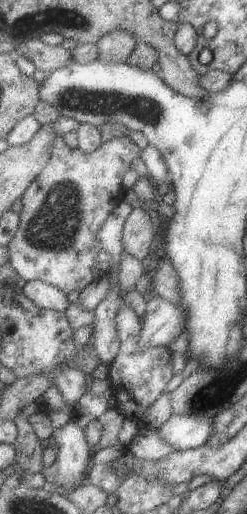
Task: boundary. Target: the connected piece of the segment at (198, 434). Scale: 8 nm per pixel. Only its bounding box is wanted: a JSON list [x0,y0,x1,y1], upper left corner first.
[155,414,211,451]

